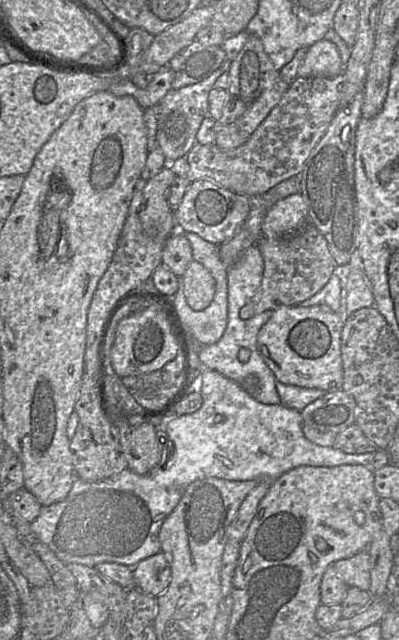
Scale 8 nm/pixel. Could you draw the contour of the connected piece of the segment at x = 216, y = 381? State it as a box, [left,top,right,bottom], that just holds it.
[30,369,374,568]

